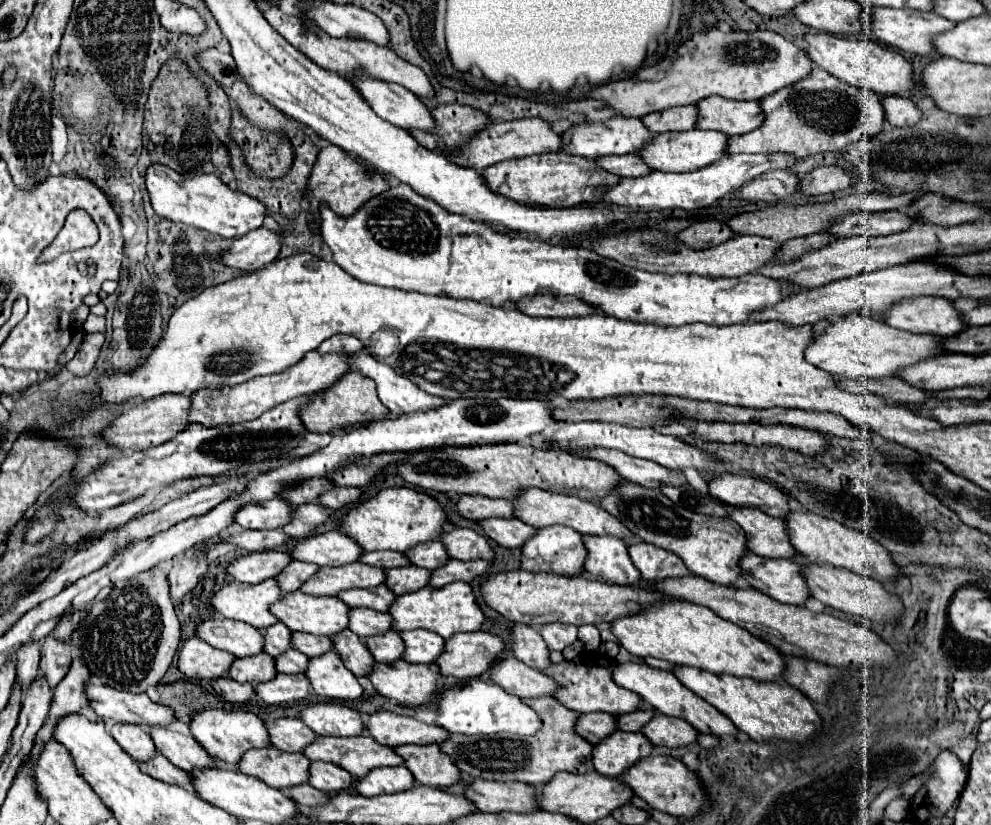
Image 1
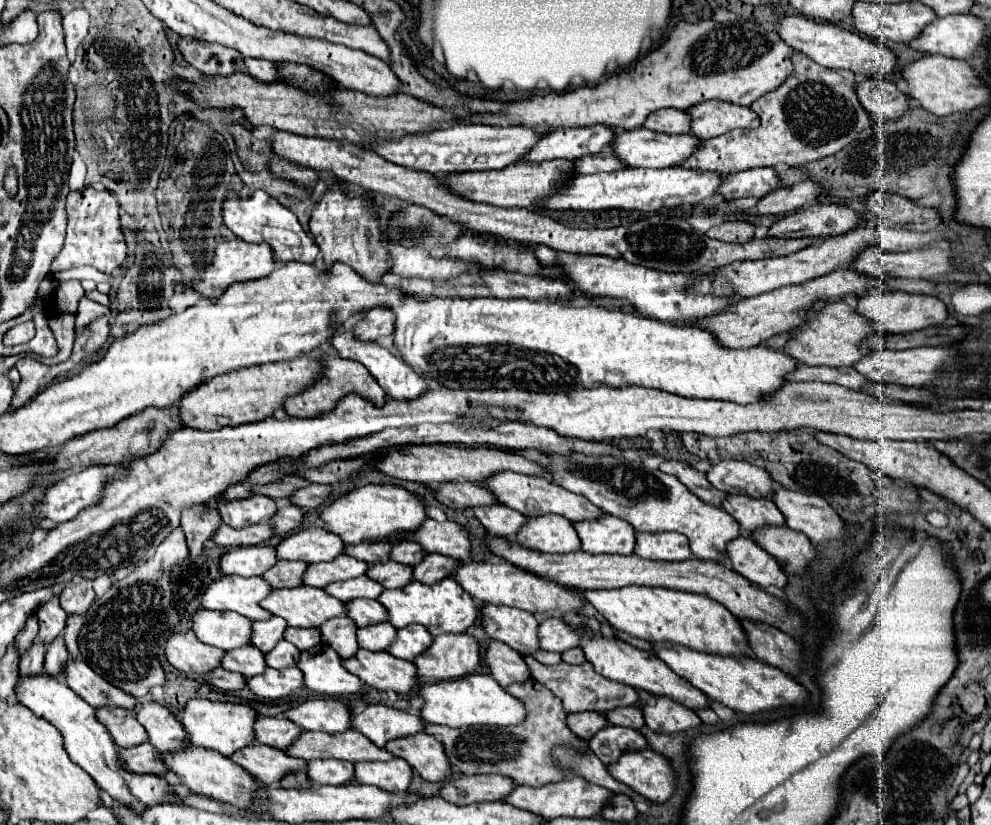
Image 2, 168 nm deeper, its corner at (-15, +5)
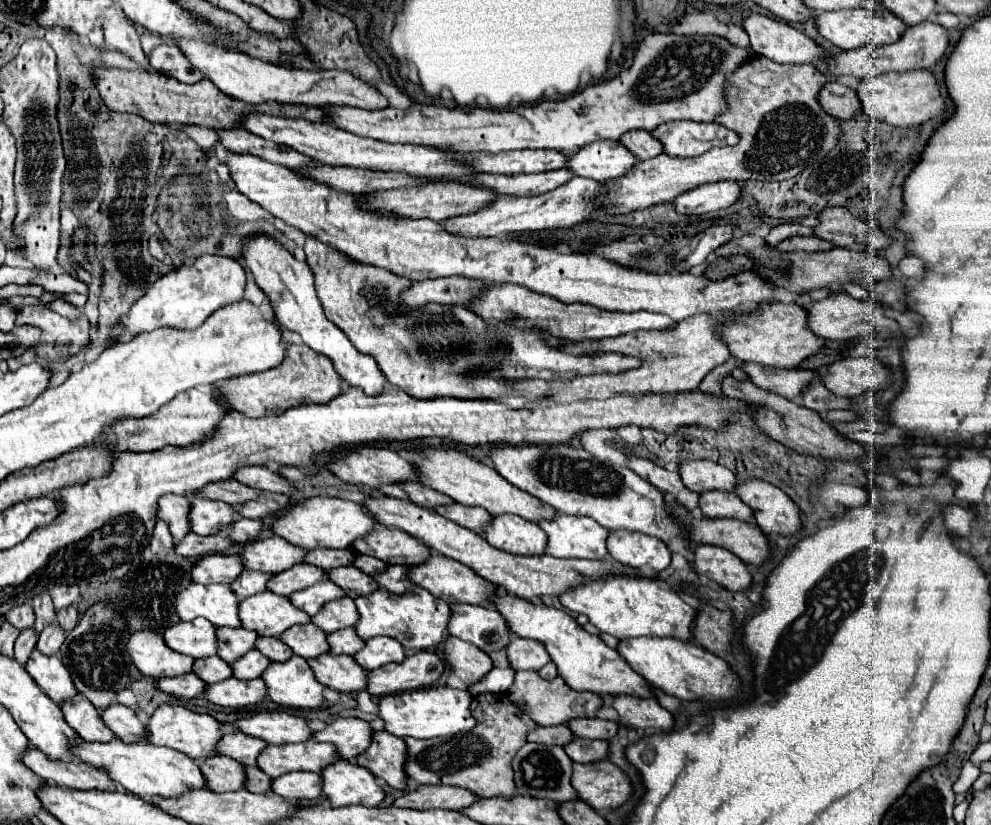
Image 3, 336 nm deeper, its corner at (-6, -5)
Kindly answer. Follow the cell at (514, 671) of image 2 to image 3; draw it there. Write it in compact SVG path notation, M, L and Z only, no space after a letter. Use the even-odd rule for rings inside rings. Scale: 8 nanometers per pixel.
M446 638L444 656L452 674L456 674L464 684L474 684L486 674L486 670L492 670L492 660L486 652L458 638Z

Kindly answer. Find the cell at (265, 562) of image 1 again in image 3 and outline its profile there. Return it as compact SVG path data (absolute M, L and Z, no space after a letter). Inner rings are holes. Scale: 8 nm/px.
M210 554L200 558L198 564L192 566L190 578L192 582L200 584L230 584L232 580L238 578L242 572L242 562L238 556L226 556L226 554Z

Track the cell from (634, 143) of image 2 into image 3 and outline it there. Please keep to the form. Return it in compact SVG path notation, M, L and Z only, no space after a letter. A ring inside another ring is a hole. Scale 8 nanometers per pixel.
M598 140L574 152L568 158L566 168L576 176L606 182L626 174L634 166L634 162L636 158L624 146L620 146L620 142Z

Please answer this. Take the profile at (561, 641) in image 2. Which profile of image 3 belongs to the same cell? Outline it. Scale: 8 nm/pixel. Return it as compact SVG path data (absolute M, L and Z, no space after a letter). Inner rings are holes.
M514 636L506 648L508 662L514 670L540 670L550 662L546 648L536 640L526 640Z

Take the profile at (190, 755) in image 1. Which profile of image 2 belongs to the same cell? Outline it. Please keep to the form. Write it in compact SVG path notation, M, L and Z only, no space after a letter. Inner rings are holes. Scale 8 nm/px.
M143 702L135 710L137 720L145 726L149 734L149 742L163 754L177 752L187 746L191 746L191 740L187 740L187 730L179 720L167 712L165 706L159 702Z

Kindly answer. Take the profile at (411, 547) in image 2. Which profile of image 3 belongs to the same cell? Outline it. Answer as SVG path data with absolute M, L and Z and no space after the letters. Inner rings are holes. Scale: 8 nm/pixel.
M358 554L358 556L354 558L354 566L356 566L358 570L370 574L370 576L372 576L372 574L378 574L378 572L382 572L382 570L386 568L386 564L382 564L382 560L372 558L372 556L362 556L362 554Z

